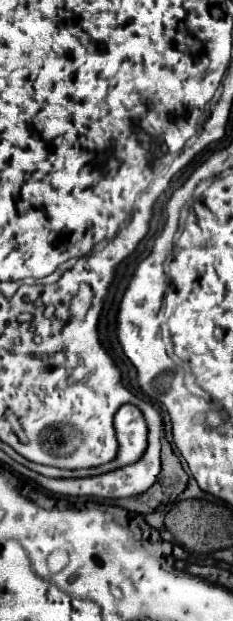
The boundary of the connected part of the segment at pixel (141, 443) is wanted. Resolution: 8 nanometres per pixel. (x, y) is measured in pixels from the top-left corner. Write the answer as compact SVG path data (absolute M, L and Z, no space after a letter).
M123 404L119 412L115 414L115 430L117 430L117 440L119 440L119 454L113 464L103 464L101 468L87 468L81 472L69 472L65 474L85 474L87 476L99 476L113 472L115 468L125 468L135 464L147 450L147 424L141 414L141 410L133 404Z

